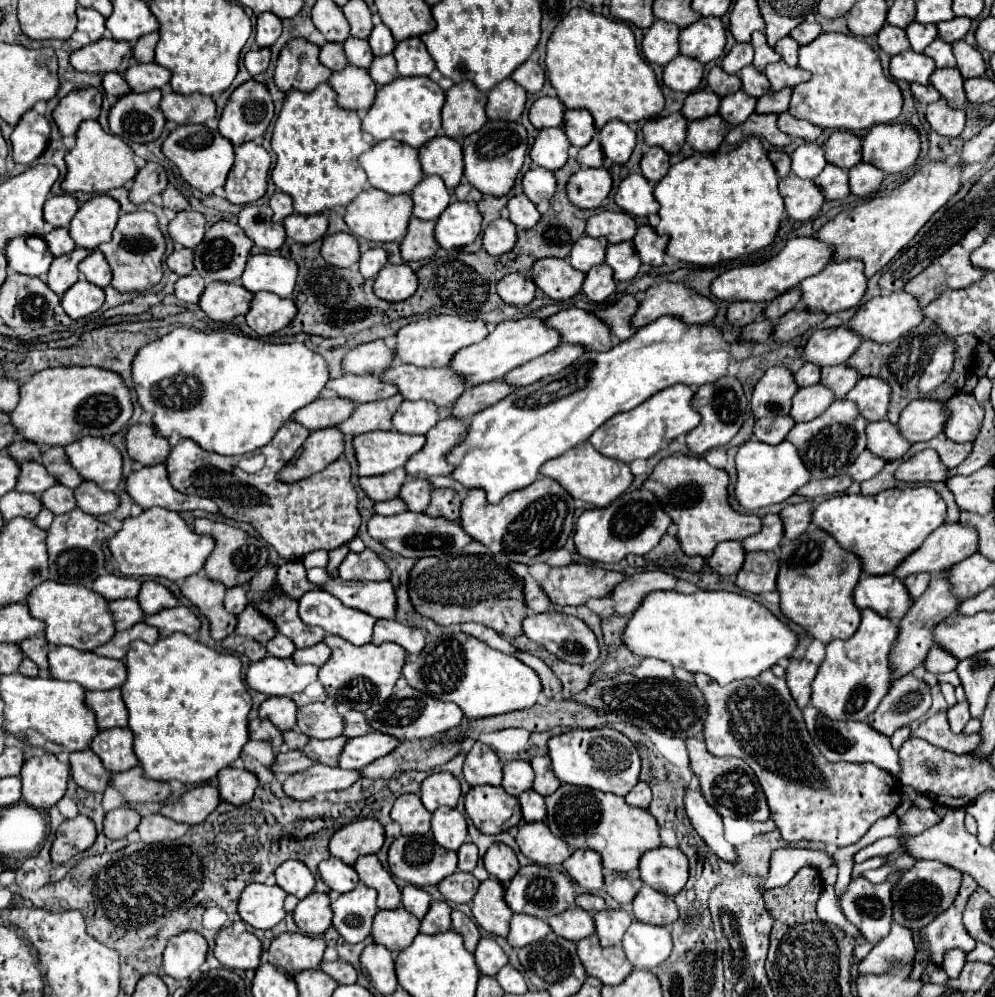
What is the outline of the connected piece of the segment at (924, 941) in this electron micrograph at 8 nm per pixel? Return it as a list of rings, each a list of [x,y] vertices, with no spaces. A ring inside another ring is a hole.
[[[964,876],[962,878],[962,888],[958,892],[956,902],[944,912],[940,914],[934,922],[930,922],[926,928],[918,930],[914,934],[914,944],[920,946],[928,946],[930,952],[930,960],[936,966],[942,966],[944,962],[944,950],[950,950],[952,946],[960,946],[960,950],[964,952],[972,952],[976,942],[974,938],[968,934],[968,930],[964,928],[962,922],[962,912],[964,906],[970,898],[970,894],[976,890],[976,880],[972,876]]]

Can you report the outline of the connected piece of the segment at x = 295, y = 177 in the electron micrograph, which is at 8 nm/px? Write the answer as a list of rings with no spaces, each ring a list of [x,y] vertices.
[[[330,84],[318,86],[312,94],[292,90],[274,124],[272,150],[276,162],[270,176],[278,190],[292,196],[294,212],[320,214],[336,206],[348,206],[364,190],[366,172],[358,158],[368,148],[370,144],[362,140],[358,114],[336,104],[336,92]]]

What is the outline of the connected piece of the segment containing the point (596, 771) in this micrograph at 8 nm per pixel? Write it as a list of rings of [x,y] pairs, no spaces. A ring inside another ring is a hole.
[[[592,728],[592,730],[568,730],[564,734],[552,736],[548,740],[548,756],[552,758],[552,768],[556,778],[562,784],[574,784],[574,786],[588,786],[594,790],[602,790],[602,792],[612,792],[616,796],[626,796],[638,782],[640,776],[640,754],[636,750],[636,746],[632,744],[632,740],[614,730],[614,728]]]

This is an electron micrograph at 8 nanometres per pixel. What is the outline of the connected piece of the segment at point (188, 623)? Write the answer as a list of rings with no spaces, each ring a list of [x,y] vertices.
[[[176,606],[176,608],[162,610],[158,614],[146,616],[144,622],[148,622],[154,628],[158,628],[160,636],[170,636],[174,632],[182,632],[182,634],[194,636],[200,630],[200,620],[188,606]]]

